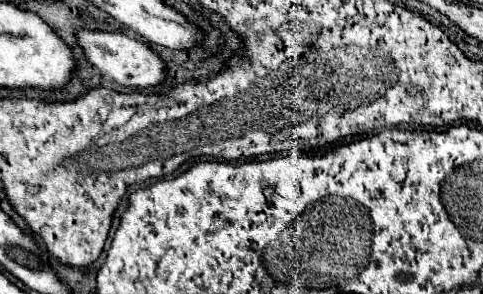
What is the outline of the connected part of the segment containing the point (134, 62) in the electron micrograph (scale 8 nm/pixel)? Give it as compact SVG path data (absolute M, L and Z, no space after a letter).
M77 29L75 39L77 39L77 45L83 49L83 55L85 55L87 63L91 63L105 77L109 77L111 81L115 81L119 85L125 85L125 87L151 87L151 85L157 85L165 75L165 65L163 65L163 61L159 59L159 55L155 51L151 51L145 43L129 39L121 33Z

